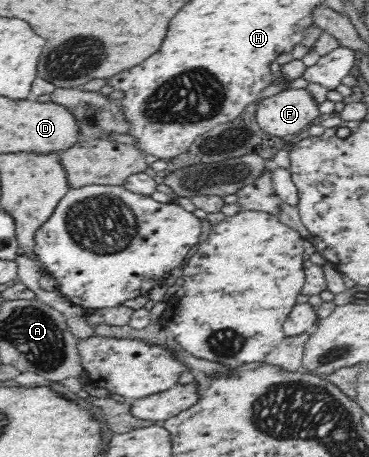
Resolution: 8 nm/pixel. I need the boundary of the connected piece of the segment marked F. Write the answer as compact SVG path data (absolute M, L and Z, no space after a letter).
M290 89L260 99L255 110L258 126L274 136L288 136L290 141L302 136L316 120L319 104L306 89Z

